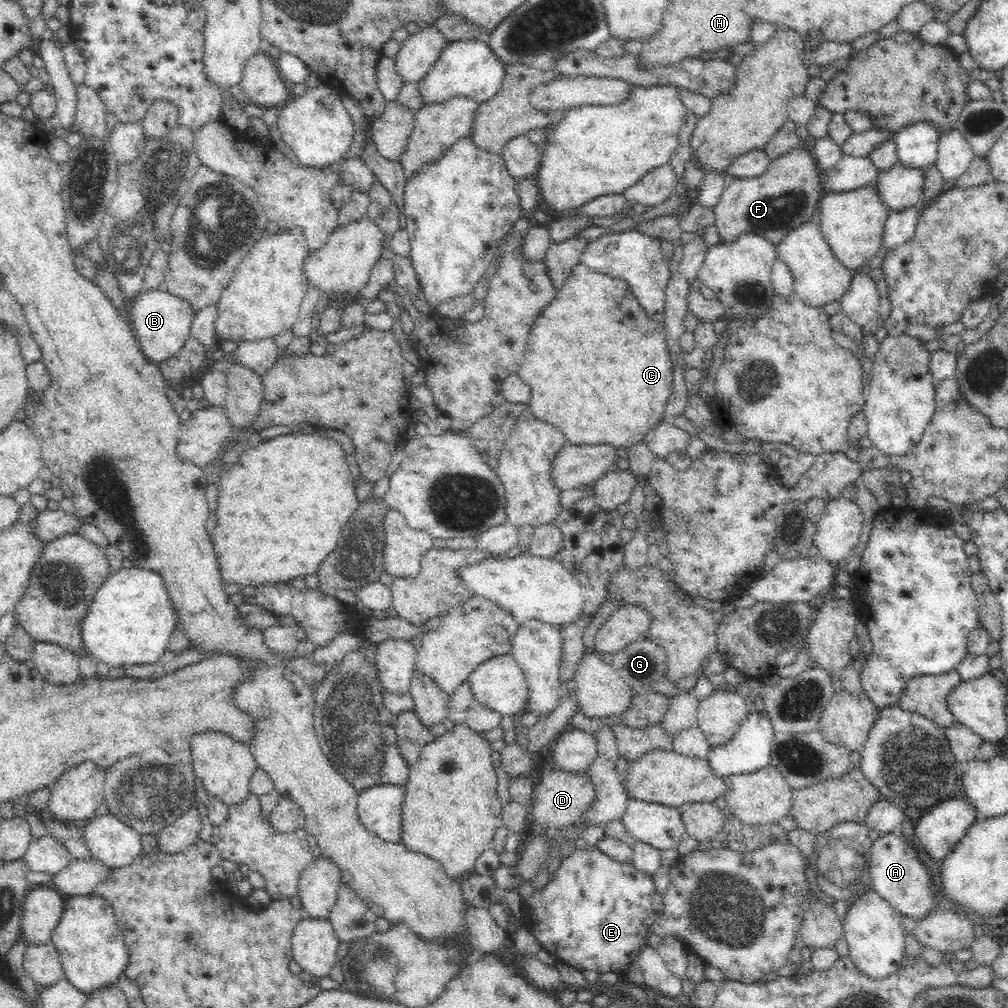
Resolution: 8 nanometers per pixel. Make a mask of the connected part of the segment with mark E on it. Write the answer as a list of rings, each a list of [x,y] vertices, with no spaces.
[[[571,847],[572,852],[562,859],[558,869],[550,874],[548,883],[522,902],[524,927],[536,937],[542,949],[554,956],[558,963],[578,971],[621,974],[628,965],[637,961],[640,950],[651,941],[644,934],[644,920],[651,915],[652,896],[656,892],[652,874],[633,865],[612,860],[598,847],[580,849]]]

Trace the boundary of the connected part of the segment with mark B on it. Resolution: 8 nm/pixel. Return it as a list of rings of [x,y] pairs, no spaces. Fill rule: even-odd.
[[[146,287],[129,304],[129,322],[140,349],[149,362],[160,363],[182,350],[190,337],[190,328],[195,312],[184,298],[170,294],[161,288]]]

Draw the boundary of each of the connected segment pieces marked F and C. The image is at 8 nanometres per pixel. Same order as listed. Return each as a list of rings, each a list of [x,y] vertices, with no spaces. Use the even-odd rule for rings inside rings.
[[[805,145],[778,155],[760,176],[733,177],[712,210],[713,224],[722,237],[720,243],[735,241],[742,233],[754,233],[778,245],[788,232],[810,221],[812,214],[819,211],[820,199],[826,191],[823,181],[818,161]]]
[[[578,263],[573,267],[570,276],[560,287],[560,290],[557,290],[556,298],[553,298],[552,302],[540,312],[538,318],[533,322],[530,334],[528,334],[524,360],[517,373],[520,379],[532,388],[531,399],[528,404],[531,413],[541,421],[548,422],[548,424],[560,429],[566,437],[566,442],[573,445],[609,444],[616,449],[622,447],[626,450],[633,444],[642,441],[644,436],[666,416],[666,403],[672,394],[674,384],[673,370],[675,368],[670,361],[666,337],[664,337],[662,330],[663,328],[641,307],[639,300],[629,290],[625,280],[592,271],[588,266]]]

